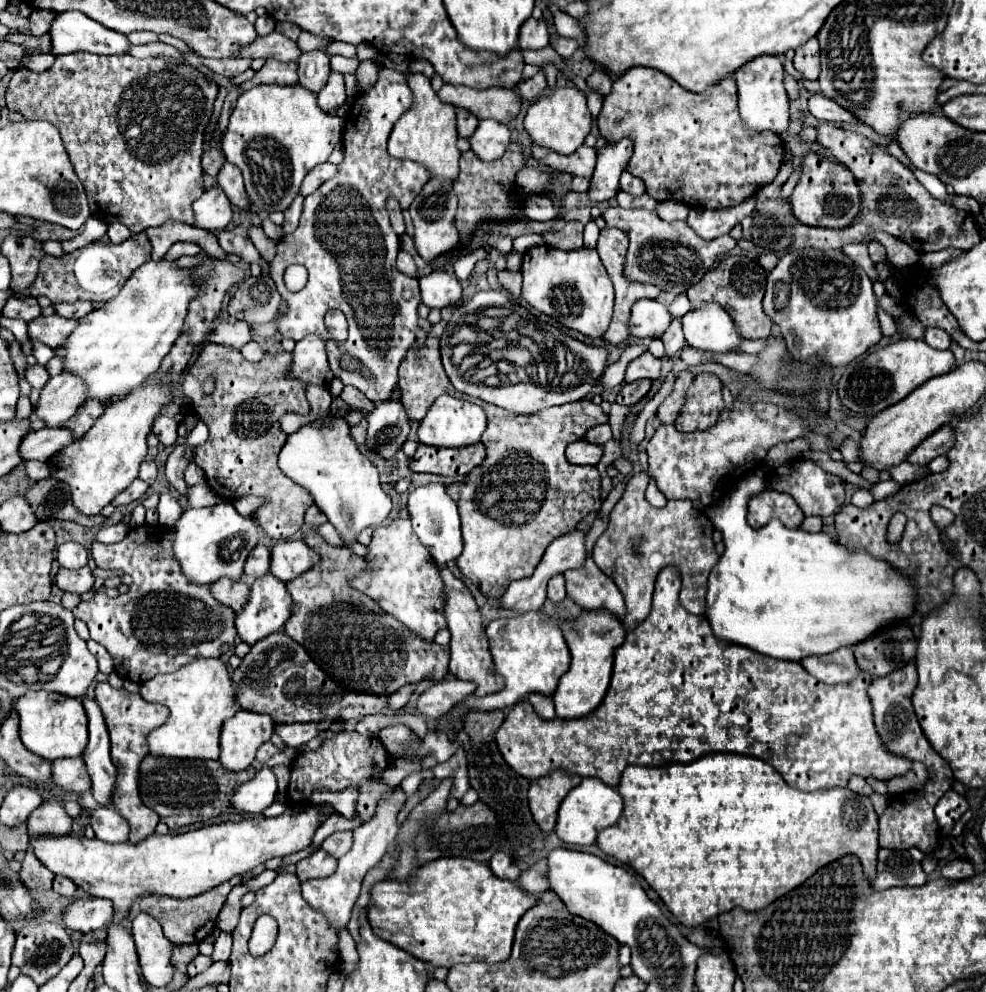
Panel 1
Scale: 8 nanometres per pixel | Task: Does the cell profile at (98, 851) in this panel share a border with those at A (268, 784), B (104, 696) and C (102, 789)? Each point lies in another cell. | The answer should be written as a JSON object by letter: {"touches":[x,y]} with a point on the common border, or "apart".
{"A":{"touches":[252,814]},"B":{"touches":[141,840]},"C":"apart"}

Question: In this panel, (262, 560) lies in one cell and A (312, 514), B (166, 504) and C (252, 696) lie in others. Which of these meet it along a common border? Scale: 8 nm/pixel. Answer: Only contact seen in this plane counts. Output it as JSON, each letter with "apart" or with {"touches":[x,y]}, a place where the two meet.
{"A":"apart","B":"apart","C":"apart"}

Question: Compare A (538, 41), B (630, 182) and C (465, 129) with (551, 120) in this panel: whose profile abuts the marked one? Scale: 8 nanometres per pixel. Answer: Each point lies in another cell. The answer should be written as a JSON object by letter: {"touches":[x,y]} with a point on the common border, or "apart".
{"A":"apart","B":"apart","C":"apart"}

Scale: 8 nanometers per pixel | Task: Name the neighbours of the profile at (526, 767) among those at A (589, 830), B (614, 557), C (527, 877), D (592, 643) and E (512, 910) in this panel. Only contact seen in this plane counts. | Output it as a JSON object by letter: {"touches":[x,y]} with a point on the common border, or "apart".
{"A":{"touches":[600,780]},"B":{"touches":[679,595]},"C":"apart","D":{"touches":[606,689]},"E":"apart"}

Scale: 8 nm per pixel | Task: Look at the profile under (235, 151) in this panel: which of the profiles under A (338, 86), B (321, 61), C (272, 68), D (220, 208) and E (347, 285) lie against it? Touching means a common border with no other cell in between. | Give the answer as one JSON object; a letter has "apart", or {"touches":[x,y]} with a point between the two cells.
{"A":{"touches":[322,108]},"B":{"touches":[306,88]},"C":{"touches":[270,84]},"D":"apart","E":{"touches":[342,131]}}

